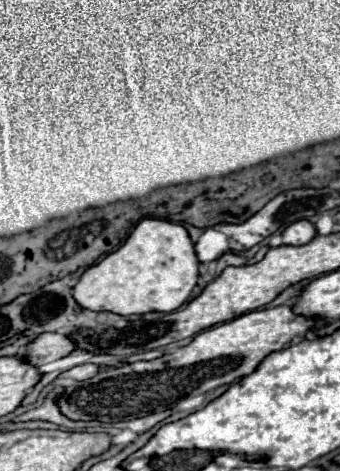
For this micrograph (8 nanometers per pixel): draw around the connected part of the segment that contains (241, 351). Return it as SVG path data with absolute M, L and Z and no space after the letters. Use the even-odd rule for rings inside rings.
M290 306L246 312L230 322L202 330L192 338L190 344L176 348L156 360L138 360L120 368L100 370L96 376L84 382L70 384L64 388L64 394L58 396L56 404L66 418L84 422L100 420L108 424L146 416L172 408L180 398L204 394L218 386L238 382L242 376L254 372L270 352L282 350L294 338L304 336L310 328L312 320L294 314Z

